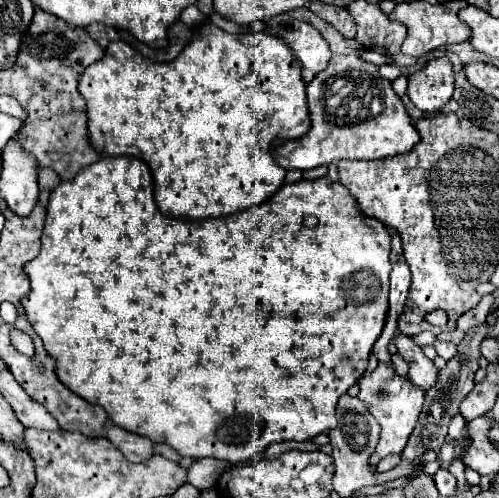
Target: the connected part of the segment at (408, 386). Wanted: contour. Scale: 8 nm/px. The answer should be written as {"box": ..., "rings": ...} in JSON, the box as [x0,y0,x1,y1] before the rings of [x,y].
{"box":[358,364,424,466],"rings":[[[378,364],[376,370],[372,374],[366,374],[360,378],[360,394],[358,398],[366,404],[368,412],[374,414],[374,418],[378,420],[382,434],[380,434],[380,442],[370,458],[372,466],[376,466],[384,456],[388,454],[402,454],[414,426],[416,420],[422,412],[422,404],[424,404],[424,390],[420,390],[416,384],[412,384],[408,378],[402,378],[394,372],[392,364]]]}

